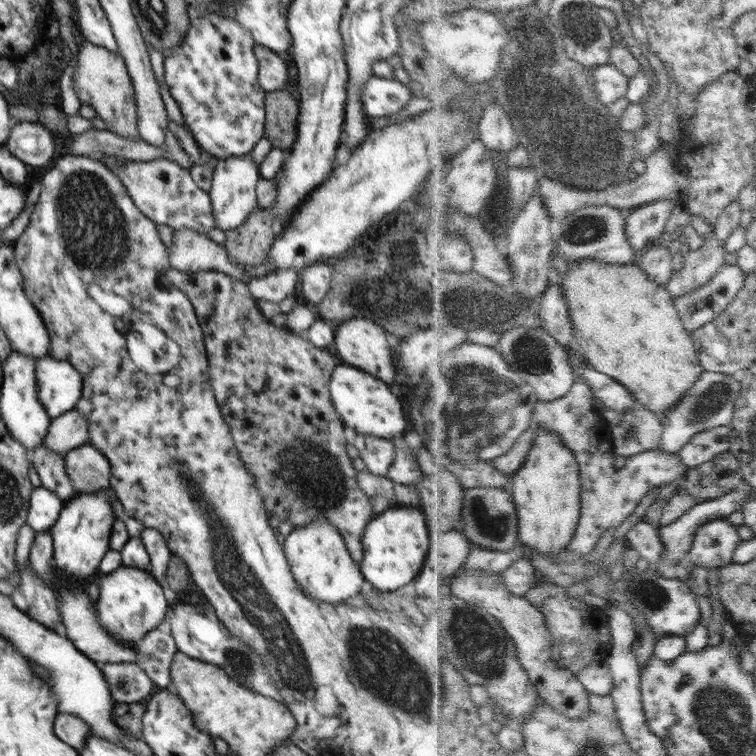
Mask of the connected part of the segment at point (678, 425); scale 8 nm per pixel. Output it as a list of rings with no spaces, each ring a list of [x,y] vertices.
[[[706,371],[692,394],[688,394],[683,401],[670,413],[664,416],[666,424],[663,436],[662,450],[679,453],[696,434],[730,425],[735,415],[735,406],[742,394],[744,384],[741,375],[730,375],[724,372]]]

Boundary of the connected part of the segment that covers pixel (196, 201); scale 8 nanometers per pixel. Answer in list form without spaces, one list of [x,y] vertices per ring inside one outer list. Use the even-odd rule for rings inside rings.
[[[94,152],[94,158],[103,161],[123,182],[134,204],[150,220],[168,225],[174,230],[192,229],[206,235],[210,228],[217,228],[209,194],[196,185],[190,176],[190,170],[180,167],[175,161],[156,159],[150,162],[126,161],[119,163],[117,157]]]

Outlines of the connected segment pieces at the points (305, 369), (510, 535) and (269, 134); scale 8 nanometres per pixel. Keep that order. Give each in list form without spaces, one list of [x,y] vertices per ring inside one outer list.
[[[171,268],[170,272],[168,272],[168,279],[176,288],[186,293],[187,298],[195,309],[196,316],[199,318],[210,366],[210,385],[212,385],[215,399],[222,410],[224,420],[230,427],[235,448],[238,449],[239,452],[239,457],[255,479],[255,487],[263,498],[263,506],[268,512],[268,516],[270,516],[270,518],[276,516],[281,522],[290,521],[295,527],[298,525],[304,526],[305,523],[316,521],[316,519],[324,519],[324,521],[331,522],[342,535],[351,557],[360,564],[363,560],[362,535],[364,534],[366,525],[372,521],[376,515],[373,512],[373,506],[368,496],[364,494],[364,491],[357,483],[358,471],[353,466],[352,459],[348,457],[348,453],[346,453],[346,444],[351,439],[349,430],[340,420],[339,414],[333,407],[330,398],[329,383],[333,371],[337,366],[336,360],[333,360],[328,350],[314,346],[303,334],[274,325],[269,318],[266,318],[262,314],[259,309],[258,300],[252,297],[248,285],[238,280],[237,277],[230,277],[225,273],[217,271],[190,273]]]
[[[492,486],[467,489],[462,528],[472,542],[497,551],[510,551],[522,541],[520,535],[519,510],[514,494]]]
[[[288,91],[265,94],[265,137],[273,148],[290,151],[296,140],[299,101]]]

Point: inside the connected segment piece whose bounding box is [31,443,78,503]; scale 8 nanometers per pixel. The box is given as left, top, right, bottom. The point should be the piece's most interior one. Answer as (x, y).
(50, 466)

